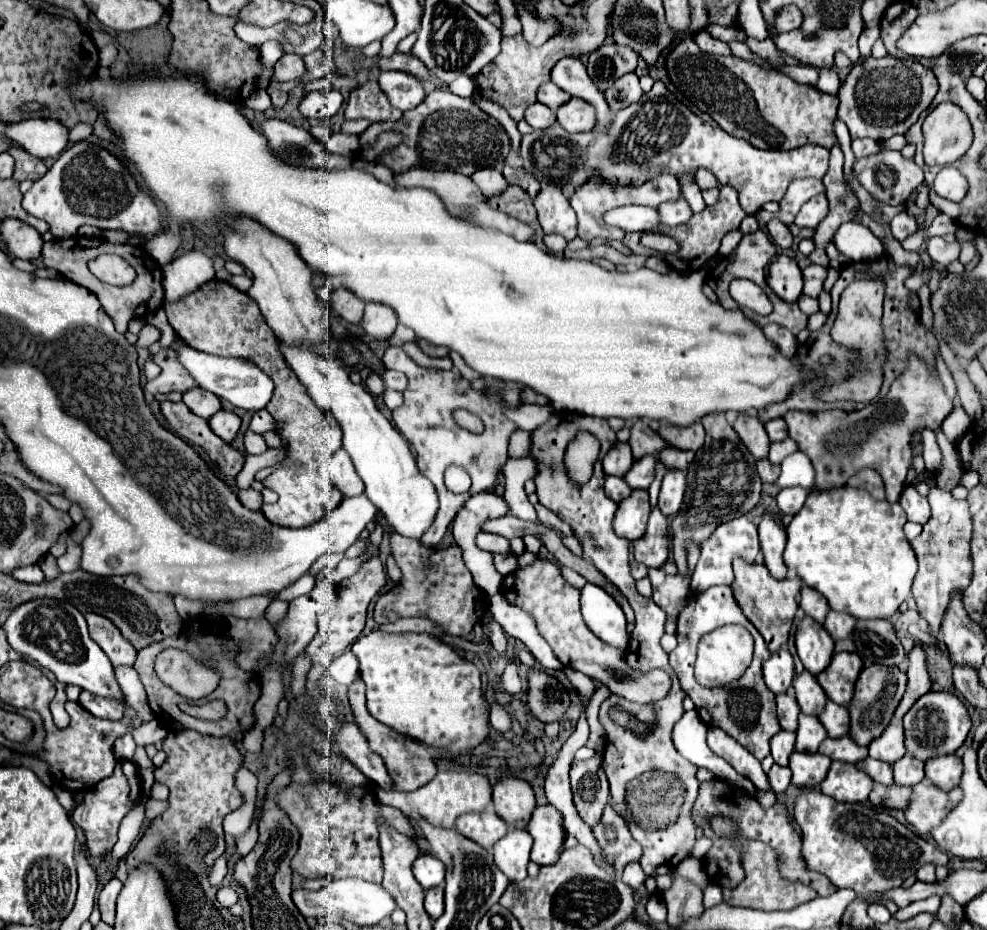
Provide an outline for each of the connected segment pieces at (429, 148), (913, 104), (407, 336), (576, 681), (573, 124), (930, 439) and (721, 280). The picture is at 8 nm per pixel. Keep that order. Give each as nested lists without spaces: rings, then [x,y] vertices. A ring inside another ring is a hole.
[[[433,90],[425,96],[425,100],[413,108],[403,112],[403,118],[397,122],[377,122],[371,124],[361,136],[361,144],[369,144],[379,132],[399,130],[407,136],[407,144],[401,144],[393,154],[383,156],[383,164],[391,168],[407,170],[411,166],[445,170],[451,168],[465,176],[479,168],[501,168],[509,154],[509,136],[503,126],[485,114],[473,98],[461,98],[449,90]]]
[[[885,56],[881,60],[867,58],[851,68],[845,86],[839,90],[839,118],[847,124],[851,138],[873,138],[877,142],[883,142],[893,136],[895,126],[901,126],[901,130],[907,130],[919,114],[933,102],[937,94],[937,80],[935,74],[921,66],[919,62],[911,60],[897,60],[893,56]],[[893,102],[903,104],[901,114],[895,118],[893,114]]]
[[[398,324],[393,336],[389,339],[390,346],[403,346],[404,343],[413,341],[415,333],[405,326]]]
[[[565,668],[563,672],[565,672],[565,676],[571,680],[571,684],[573,684],[581,694],[591,696],[591,694],[594,693],[593,680],[589,678],[589,676],[583,676],[583,672],[577,672],[577,670],[573,670],[573,668]]]
[[[571,98],[557,110],[557,122],[567,132],[589,132],[595,126],[595,110],[579,98]]]
[[[923,428],[921,438],[923,438],[923,458],[925,458],[927,470],[916,477],[916,482],[921,481],[923,477],[935,477],[937,468],[941,464],[941,452],[939,452],[939,446],[937,446],[937,440],[935,440],[935,432],[929,430],[929,428]]]
[[[757,230],[753,234],[745,234],[741,244],[735,248],[733,254],[719,260],[713,270],[713,290],[719,296],[719,302],[727,310],[737,310],[733,298],[729,298],[729,282],[733,278],[749,278],[757,286],[765,288],[765,266],[775,256],[775,244],[771,238]]]

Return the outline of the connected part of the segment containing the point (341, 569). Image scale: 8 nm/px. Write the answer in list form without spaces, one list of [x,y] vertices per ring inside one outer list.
[[[365,552],[363,556],[359,556],[359,558],[353,558],[353,560],[343,558],[343,560],[339,562],[339,566],[337,566],[335,570],[331,570],[327,576],[329,576],[335,584],[339,584],[343,578],[349,578],[351,574],[355,574],[355,572],[359,570],[359,566],[361,566],[367,558],[369,558],[369,556],[367,556],[367,552]]]

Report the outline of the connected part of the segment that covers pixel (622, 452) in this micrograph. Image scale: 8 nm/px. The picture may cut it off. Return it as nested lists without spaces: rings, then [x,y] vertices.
[[[615,444],[603,458],[603,470],[611,476],[625,476],[633,466],[633,456],[629,444]]]

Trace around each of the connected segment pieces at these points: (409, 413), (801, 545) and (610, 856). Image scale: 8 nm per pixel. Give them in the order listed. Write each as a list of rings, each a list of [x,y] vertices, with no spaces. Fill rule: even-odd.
[[[387,348],[383,354],[383,366],[387,370],[401,370],[409,378],[407,390],[403,392],[405,400],[397,410],[393,410],[393,422],[397,426],[397,430],[407,438],[407,442],[415,448],[417,466],[419,466],[421,474],[425,474],[435,484],[437,494],[439,494],[439,504],[441,504],[439,512],[435,516],[435,522],[427,530],[427,536],[423,536],[423,540],[421,540],[421,544],[427,550],[433,550],[443,540],[449,524],[453,522],[455,514],[463,508],[463,504],[473,494],[479,494],[479,492],[483,492],[495,484],[499,468],[509,458],[509,454],[507,454],[509,434],[513,430],[517,430],[517,426],[503,416],[501,402],[495,396],[491,396],[487,392],[471,390],[469,382],[457,370],[443,372],[443,370],[433,370],[433,368],[431,370],[421,368],[405,354],[403,348]],[[457,408],[465,408],[471,414],[479,416],[485,424],[483,434],[471,434],[469,430],[461,428],[453,420],[453,412]],[[451,464],[463,466],[469,472],[469,476],[473,478],[469,492],[453,494],[445,488],[443,472]]]
[[[841,486],[829,492],[809,492],[805,506],[799,514],[793,516],[787,526],[787,548],[785,564],[795,570],[795,574],[811,588],[821,592],[829,606],[839,612],[847,612],[855,618],[889,618],[911,594],[911,584],[917,572],[915,552],[903,532],[905,512],[899,504],[889,504],[887,500],[879,502],[869,496],[869,492]]]
[[[611,806],[605,808],[601,822],[593,828],[593,834],[615,878],[621,878],[625,866],[631,862],[639,862],[643,856],[639,844],[631,838],[625,820]]]

